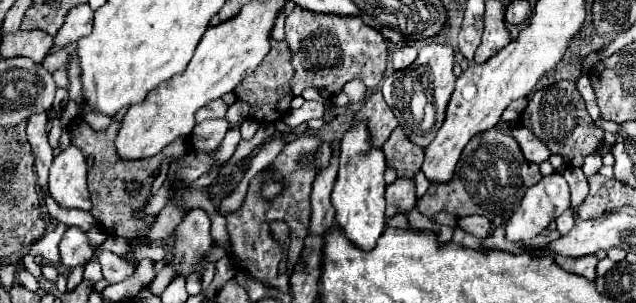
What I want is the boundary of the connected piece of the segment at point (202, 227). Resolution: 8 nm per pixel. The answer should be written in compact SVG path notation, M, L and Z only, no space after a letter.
M203 209L187 211L183 217L183 223L175 229L175 249L167 251L167 261L173 265L179 273L183 269L183 275L187 277L191 269L203 259L207 249L211 249L211 235L209 235L209 215Z

